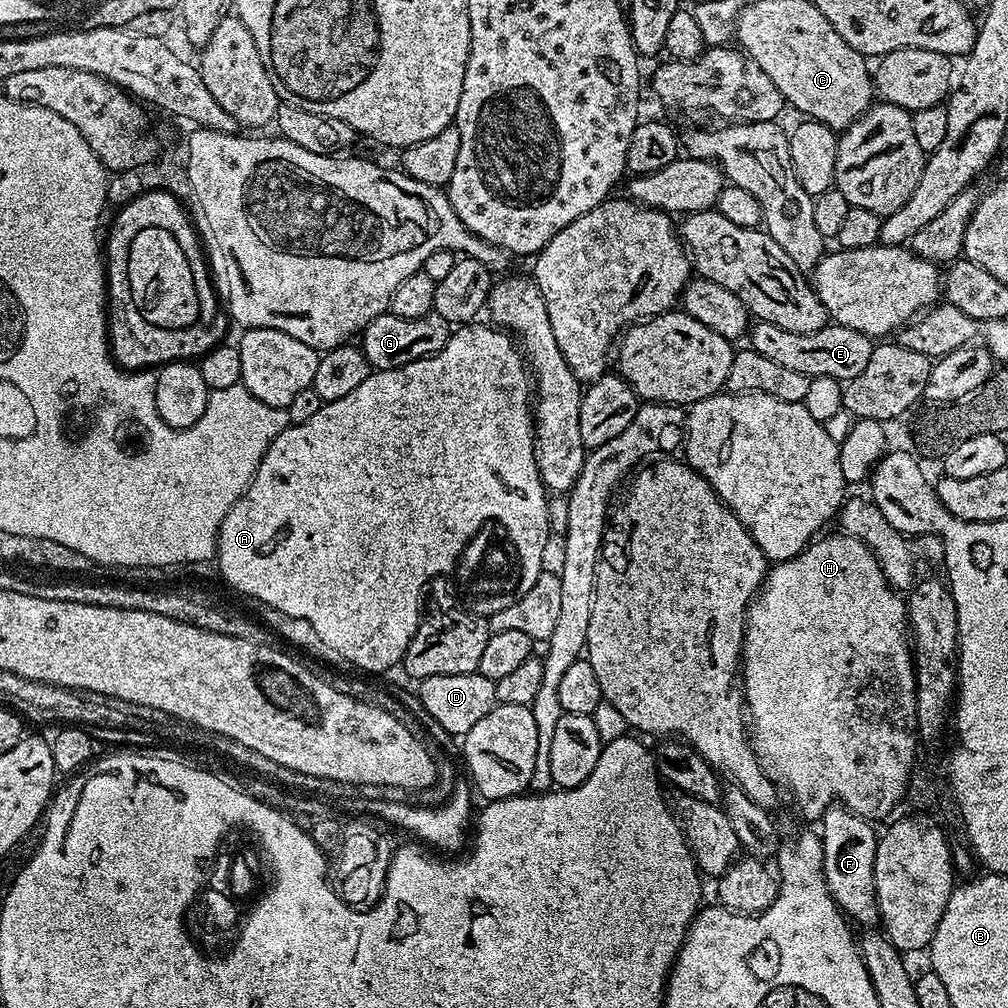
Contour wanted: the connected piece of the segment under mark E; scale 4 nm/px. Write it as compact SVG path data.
M761 320L750 328L750 346L758 350L758 354L787 366L790 370L798 370L798 374L807 376L825 376L841 382L858 378L870 362L870 354L874 347L873 337L862 334L858 330L850 330L850 326L842 326L830 322L822 330L813 332L791 332L782 330L782 326L774 326L774 322Z

